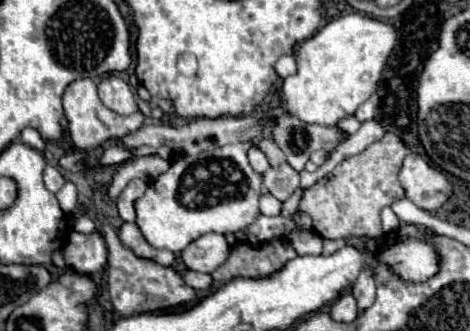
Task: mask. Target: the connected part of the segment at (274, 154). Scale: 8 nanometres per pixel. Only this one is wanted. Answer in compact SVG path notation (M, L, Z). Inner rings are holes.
M262 138L262 140L256 144L256 148L262 150L262 152L266 154L266 158L268 158L268 162L270 162L272 168L276 168L276 166L280 166L280 164L284 162L284 154L282 154L282 150L280 150L272 140Z

